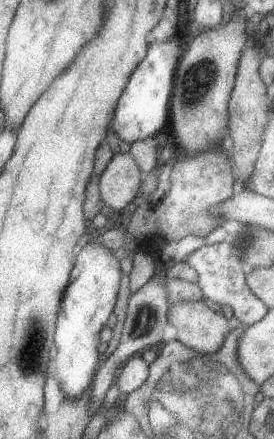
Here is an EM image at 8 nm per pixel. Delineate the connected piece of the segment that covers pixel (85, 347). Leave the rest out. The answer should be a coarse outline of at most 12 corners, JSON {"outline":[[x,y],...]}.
{"outline":[[94,235],[75,258],[50,377],[79,398],[122,276]]}

